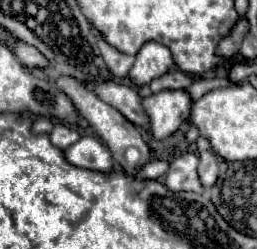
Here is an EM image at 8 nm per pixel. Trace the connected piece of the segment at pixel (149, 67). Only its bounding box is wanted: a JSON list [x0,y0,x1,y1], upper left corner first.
[129,41,173,87]

